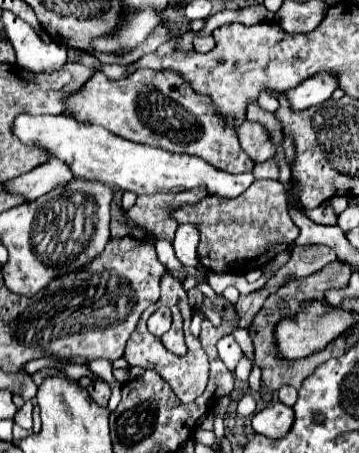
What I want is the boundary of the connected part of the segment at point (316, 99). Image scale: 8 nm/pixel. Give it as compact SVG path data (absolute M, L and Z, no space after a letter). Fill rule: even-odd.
M319 73L319 75L313 75L311 79L303 81L299 87L285 91L283 97L289 101L291 111L299 113L307 107L321 105L323 101L327 101L331 97L331 93L335 89L337 89L335 77L329 73Z

